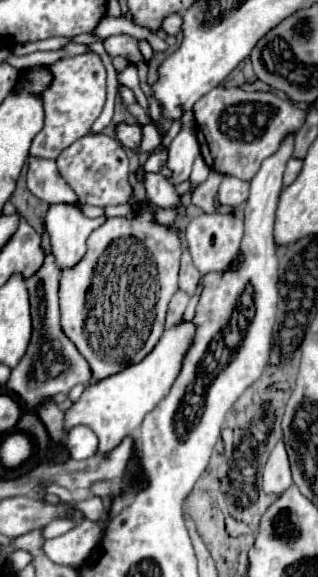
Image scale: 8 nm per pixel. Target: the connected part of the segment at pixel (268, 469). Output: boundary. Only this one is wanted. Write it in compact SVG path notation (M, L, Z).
M279 442L273 452L269 454L269 460L263 468L263 490L267 494L281 494L293 484L291 480L291 470L289 470L289 460L283 442Z

